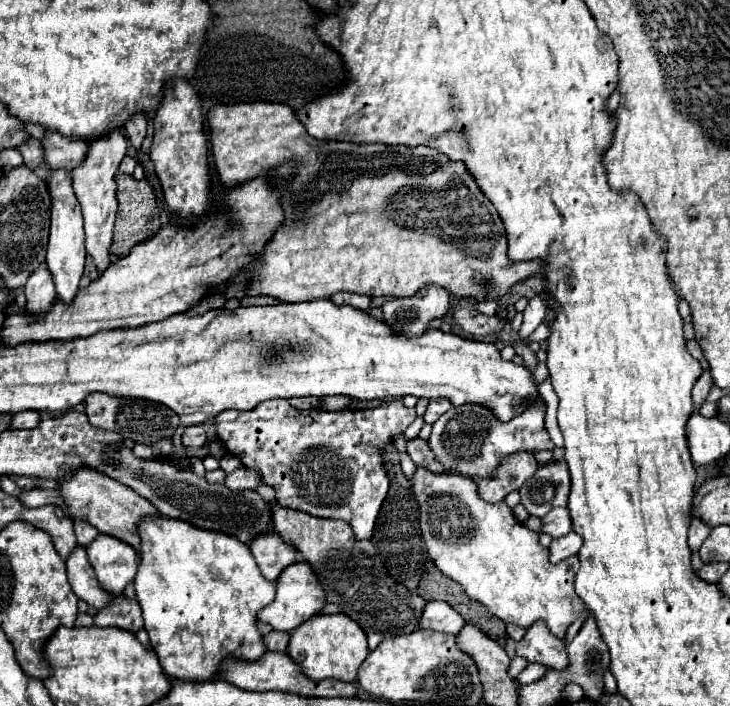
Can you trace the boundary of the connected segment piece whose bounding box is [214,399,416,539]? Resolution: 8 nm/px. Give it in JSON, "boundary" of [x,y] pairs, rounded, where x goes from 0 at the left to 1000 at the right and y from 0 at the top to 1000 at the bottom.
{"boundary":[[[370,565],[364,571],[359,571],[359,576],[351,576],[348,582],[323,582],[323,579],[315,579],[315,582],[304,582],[296,588],[293,599],[296,599],[296,616],[299,622],[310,630],[312,642],[318,642],[321,647],[326,647],[332,653],[334,661],[345,664],[345,667],[353,667],[353,673],[359,676],[359,681],[364,687],[370,687],[375,695],[378,695],[378,710],[381,715],[386,718],[397,718],[397,721],[408,721],[408,724],[416,724],[422,729],[430,729],[430,732],[447,732],[447,735],[468,735],[474,741],[479,741],[485,758],[490,763],[507,763],[510,761],[510,752],[512,752],[512,741],[515,741],[515,732],[518,732],[518,724],[523,718],[523,710],[532,698],[532,670],[526,664],[526,633],[540,625],[542,616],[551,616],[556,610],[556,605],[570,593],[570,582],[556,576],[551,568],[529,568],[518,576],[510,576],[510,579],[496,579],[496,582],[482,582],[482,579],[466,579],[466,582],[447,582],[447,579],[422,579],[422,582],[408,582],[403,579],[392,565]]]}

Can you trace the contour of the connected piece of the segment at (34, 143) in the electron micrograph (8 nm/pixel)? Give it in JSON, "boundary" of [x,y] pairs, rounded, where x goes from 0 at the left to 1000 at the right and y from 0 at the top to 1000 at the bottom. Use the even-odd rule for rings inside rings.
{"boundary":[[[41,194],[41,197],[30,200],[30,203],[25,205],[25,214],[30,217],[36,237],[49,239],[49,237],[55,237],[55,234],[58,234],[60,211],[58,211],[58,205],[55,205],[55,200],[52,200],[52,197],[44,197],[44,194]]]}

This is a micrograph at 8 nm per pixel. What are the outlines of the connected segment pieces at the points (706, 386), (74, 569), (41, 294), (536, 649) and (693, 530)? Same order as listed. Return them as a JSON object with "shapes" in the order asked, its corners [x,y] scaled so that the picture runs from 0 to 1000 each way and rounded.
{"shapes":[[[[970,525],[962,528],[962,534],[953,540],[948,551],[948,571],[951,571],[952,579],[959,579],[962,571],[967,571],[967,562],[973,557],[973,548],[978,545],[975,540],[975,531]]],[[[104,775],[104,780],[90,795],[93,806],[93,823],[99,837],[107,843],[107,848],[118,851],[129,863],[142,863],[148,854],[153,854],[153,840],[137,831],[129,803],[123,800],[115,775]]],[[[58,373],[52,378],[52,384],[47,384],[36,404],[36,424],[38,424],[38,432],[36,432],[36,441],[44,446],[44,449],[55,449],[55,446],[63,446],[63,441],[68,441],[74,424],[77,424],[77,409],[74,409],[74,398],[71,398],[71,390],[63,378],[63,373]]],[[[732,882],[732,888],[721,891],[718,905],[707,911],[707,928],[718,931],[723,939],[740,939],[762,950],[773,950],[778,945],[773,908],[759,902],[745,882]]],[[[951,735],[951,738],[945,741],[945,749],[942,749],[942,775],[945,775],[948,780],[956,780],[959,772],[962,772],[962,766],[964,766],[970,758],[973,758],[973,746],[967,746],[959,735]]]]}

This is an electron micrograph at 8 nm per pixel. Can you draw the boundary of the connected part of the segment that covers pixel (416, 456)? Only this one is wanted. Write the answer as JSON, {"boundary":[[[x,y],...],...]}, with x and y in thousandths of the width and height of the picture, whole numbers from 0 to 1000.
{"boundary":[[[581,622],[559,625],[559,644],[573,661],[584,661],[586,667],[592,667],[597,673],[600,670],[622,670],[622,667],[611,667],[611,661],[595,647],[595,642],[589,642],[586,625],[581,625]]]}

